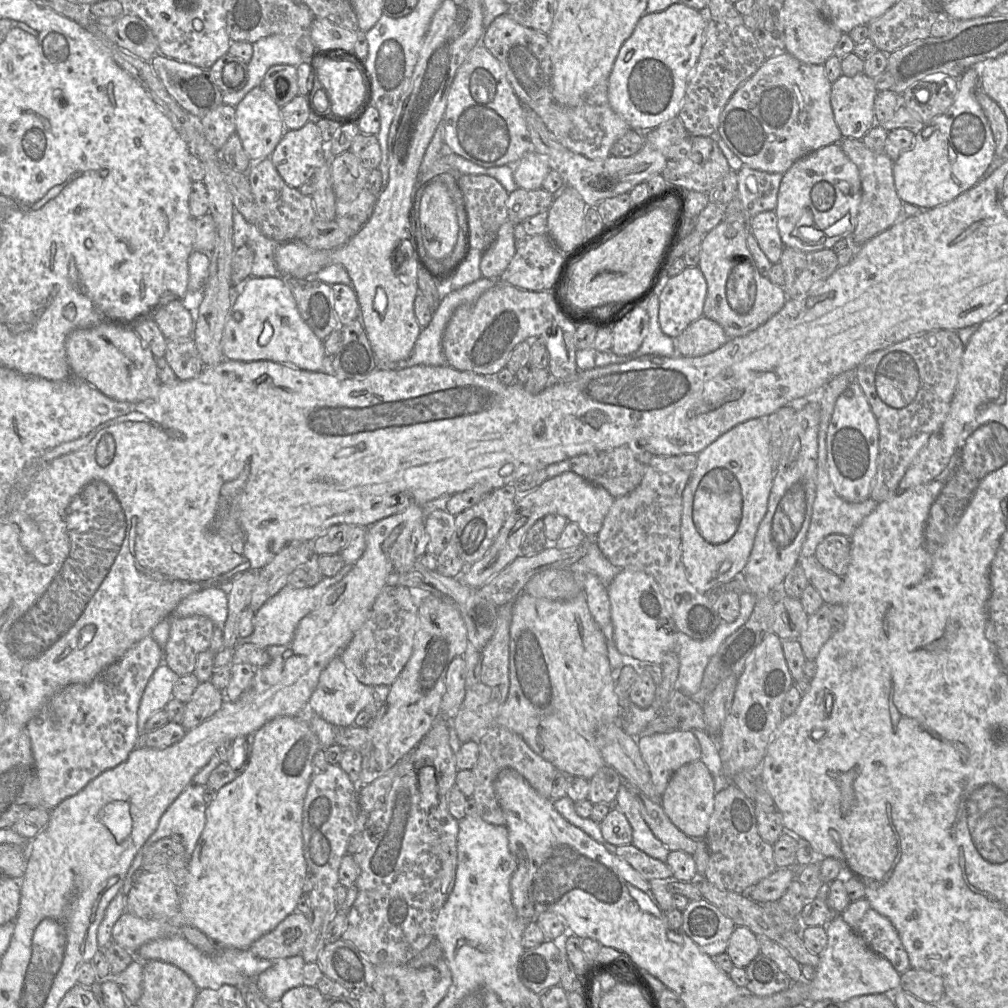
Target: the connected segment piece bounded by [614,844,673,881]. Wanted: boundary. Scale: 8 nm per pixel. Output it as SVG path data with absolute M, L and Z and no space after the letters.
M632 844L616 846L614 854L626 861L646 880L672 878L673 873L666 862L655 859Z

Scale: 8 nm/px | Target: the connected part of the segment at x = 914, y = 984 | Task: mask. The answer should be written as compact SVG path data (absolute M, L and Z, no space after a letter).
M910 967L902 973L900 975L900 989L927 1003L942 1004L944 1001L943 979L923 969Z

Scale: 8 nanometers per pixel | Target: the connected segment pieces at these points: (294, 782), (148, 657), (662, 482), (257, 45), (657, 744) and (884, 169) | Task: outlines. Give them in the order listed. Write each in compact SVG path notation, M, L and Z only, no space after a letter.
M280 716L276 717L251 737L251 756L246 768L229 784L223 786L217 791L216 798L206 809L206 824L204 830L197 842L197 845L191 854L189 875L182 888L179 888L180 909L179 914L173 919L143 919L135 916L128 911L120 916L112 929L113 942L131 953L137 953L138 949L151 940L165 938L176 935L183 925L192 925L202 931L208 938L214 941L219 947L249 949L251 944L266 933L272 931L288 915L294 912L299 898L303 894L304 879L309 872L304 854L302 838L302 811L304 798L312 776L315 773L313 767L313 758L315 754L322 750L320 741L302 716Z
M149 635L91 681L57 692L28 722L43 806L53 809L76 795L101 773L124 762L138 746L143 732L138 728L141 698L163 660L163 649Z
M683 454L678 456L654 456L645 470L640 484L629 494L614 500L596 542L603 555L619 569L630 569L645 572L658 583L666 600L668 612L681 634L696 640L708 638L720 624L721 619L717 605L708 600L705 593L697 591L688 581L682 562L681 549L681 515L682 494L697 464L697 455Z
M270 35L253 43L253 55L248 63L248 80L243 88L222 96L222 103L236 106L253 88L260 86L267 70L278 64L298 66L300 52L286 38Z
M692 731L656 733L636 740L659 796L680 767L701 758L701 745Z
M842 138L837 144L840 144L842 150L859 170L862 200L859 206L858 222L851 238L855 245L861 246L900 220L904 203L898 196L895 187L894 162L886 153L872 152L861 139Z

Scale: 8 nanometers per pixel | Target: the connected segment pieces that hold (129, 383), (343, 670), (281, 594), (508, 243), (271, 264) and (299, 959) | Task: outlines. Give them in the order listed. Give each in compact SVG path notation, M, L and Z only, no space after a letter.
M103 321L96 326L72 331L66 339L66 355L74 378L87 382L104 395L123 402L143 402L155 397L162 384L156 358L132 327L125 323Z
M337 656L321 672L307 706L310 711L336 727L351 726L363 710L370 713L372 720L385 702L389 689L389 686L384 684L376 686L363 684L345 666L341 657Z
M345 565L336 575L323 577L313 587L297 589L286 585L255 612L253 633L246 638L239 637L237 646L243 643L252 643L261 648L267 648L268 646L282 646L290 643L294 637L298 623L318 605L329 587L340 582L347 575L352 566Z
M505 221L499 228L493 243L482 253L480 271L482 277L498 279L516 253L515 224Z
M254 224L248 228L246 244L254 253L254 260L251 269L252 277L280 276L280 272L274 260L275 250L280 244L265 235Z
M301 954L282 959L276 959L275 964L256 977L256 984L265 999L273 1002L280 1001L284 993L292 988L302 986L304 965L305 961Z

